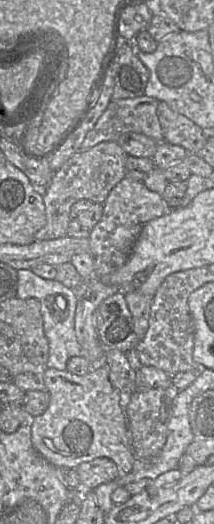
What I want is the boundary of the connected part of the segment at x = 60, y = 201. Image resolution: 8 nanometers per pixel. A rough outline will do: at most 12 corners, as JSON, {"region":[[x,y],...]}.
{"region":[[115,141],[71,156],[43,196],[46,224],[34,241],[66,236],[70,209],[103,204],[125,177]]}

